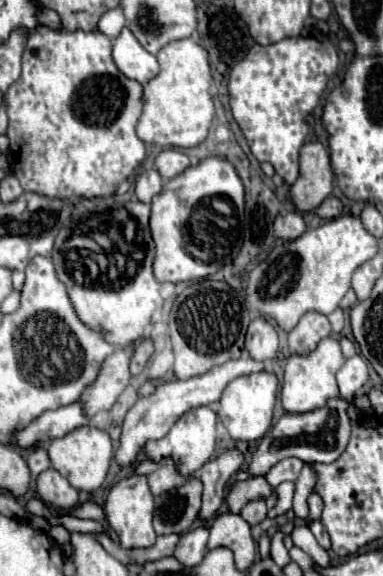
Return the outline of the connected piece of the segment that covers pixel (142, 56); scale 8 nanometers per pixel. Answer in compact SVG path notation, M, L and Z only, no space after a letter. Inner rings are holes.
M122 28L120 36L114 40L112 58L124 76L140 84L146 84L158 74L156 56L146 52L128 28Z

